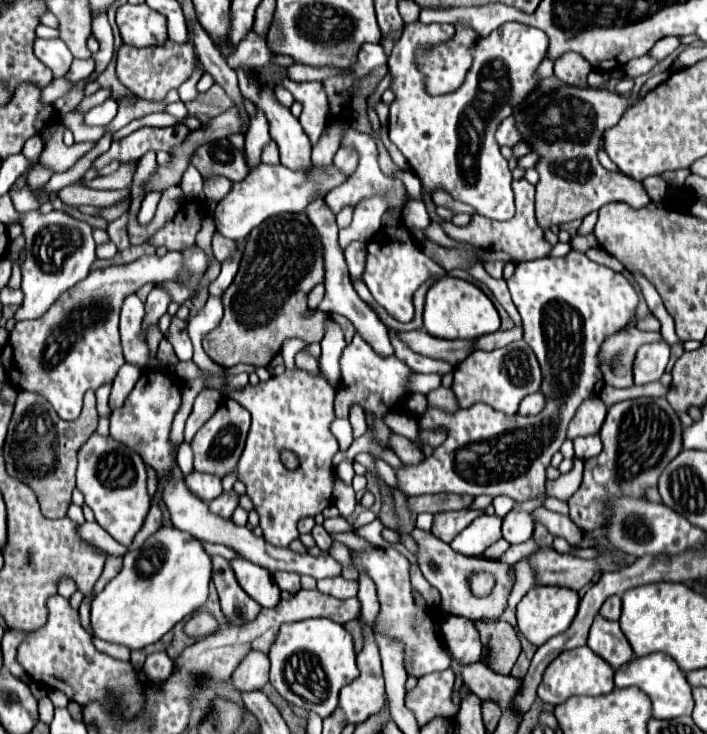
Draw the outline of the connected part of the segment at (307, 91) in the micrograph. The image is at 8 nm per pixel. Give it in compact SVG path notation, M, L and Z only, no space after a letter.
M279 79L279 83L293 93L295 101L303 103L303 113L299 121L303 125L303 131L311 139L311 143L317 143L317 139L321 137L321 131L325 129L327 111L329 111L329 101L327 101L323 83L315 83L315 81L297 83L291 79Z

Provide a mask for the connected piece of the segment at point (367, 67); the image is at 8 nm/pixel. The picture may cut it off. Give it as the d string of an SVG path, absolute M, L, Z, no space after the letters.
M367 43L361 47L359 51L359 61L351 67L351 71L355 73L355 77L363 77L367 73L371 73L375 67L385 65L388 61L388 56L383 53L383 47L379 43Z

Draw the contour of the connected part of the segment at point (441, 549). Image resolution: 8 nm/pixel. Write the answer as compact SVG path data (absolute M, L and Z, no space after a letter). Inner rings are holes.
M413 529L413 537L415 541L419 543L419 567L421 567L421 573L425 575L425 579L443 595L443 601L441 601L441 609L445 613L451 613L451 615L463 615L467 619L473 619L473 621L485 621L485 619L499 619L507 607L507 599L509 599L509 593L511 593L511 577L509 577L509 565L507 563L501 563L501 561L493 561L493 559L477 559L477 557L465 557L457 551L453 551L447 543L443 543L441 539L437 539L433 533L429 531L421 531L421 529ZM475 571L487 571L487 573L493 573L495 579L497 579L497 585L495 589L491 591L489 597L483 597L483 599L477 599L473 597L469 585L467 585L467 577Z

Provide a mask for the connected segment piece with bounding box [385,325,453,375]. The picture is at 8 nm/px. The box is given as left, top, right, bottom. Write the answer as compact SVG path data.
M385 325L387 331L389 331L389 337L391 337L391 345L395 349L395 355L397 359L401 359L403 363L407 363L413 371L417 373L449 373L453 367L445 361L439 361L439 359L431 359L431 357L425 357L425 355L419 355L415 351L411 351L399 337L397 337L397 331L389 325Z

